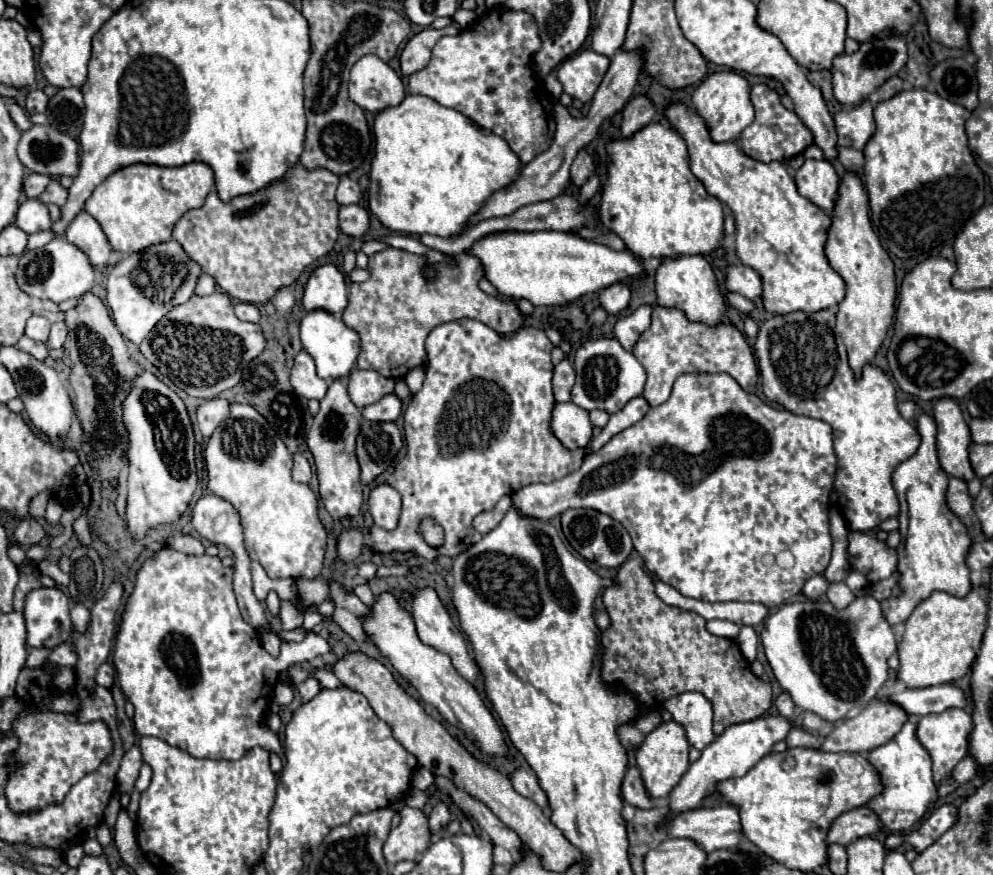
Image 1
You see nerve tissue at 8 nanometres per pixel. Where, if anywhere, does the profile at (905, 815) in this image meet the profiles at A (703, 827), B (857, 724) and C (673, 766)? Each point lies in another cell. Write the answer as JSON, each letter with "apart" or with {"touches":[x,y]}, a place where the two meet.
{"A":"apart","B":{"touches":[891,738]},"C":"apart"}

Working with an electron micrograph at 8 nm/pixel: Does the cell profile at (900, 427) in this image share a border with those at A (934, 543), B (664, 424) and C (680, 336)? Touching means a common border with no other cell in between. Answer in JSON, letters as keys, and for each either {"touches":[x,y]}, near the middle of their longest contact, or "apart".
{"A":{"touches":[900,463]},"B":{"touches":[819,419]},"C":{"touches":[756,365]}}

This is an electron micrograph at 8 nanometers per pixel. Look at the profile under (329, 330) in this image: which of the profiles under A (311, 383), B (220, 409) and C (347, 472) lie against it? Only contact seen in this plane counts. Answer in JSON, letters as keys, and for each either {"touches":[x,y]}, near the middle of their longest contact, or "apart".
{"A":{"touches":[314,365]},"B":"apart","C":{"touches":[337,378]}}

